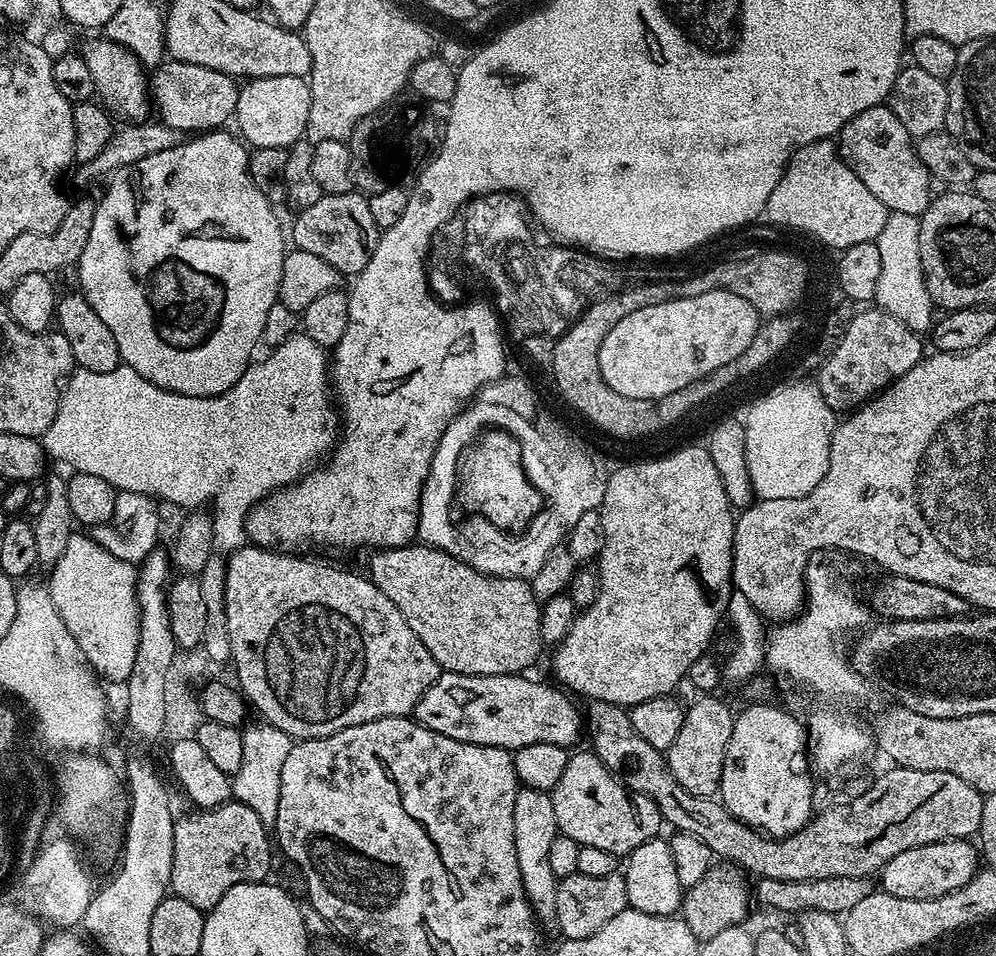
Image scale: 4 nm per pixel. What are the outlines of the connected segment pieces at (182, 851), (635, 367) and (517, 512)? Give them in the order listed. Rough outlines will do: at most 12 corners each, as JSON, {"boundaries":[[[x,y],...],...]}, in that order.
{"boundaries":[[[231,799],[174,826],[171,895],[207,914],[269,879],[269,825]],[[726,290],[628,316],[598,351],[612,388],[660,396],[761,331]],[[485,431],[466,462],[468,504],[500,528],[536,512],[513,436]]]}

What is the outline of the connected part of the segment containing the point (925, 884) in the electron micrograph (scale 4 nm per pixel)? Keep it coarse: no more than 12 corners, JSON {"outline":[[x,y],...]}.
{"outline":[[968,840],[890,858],[879,887],[898,898],[956,892],[978,871]]}

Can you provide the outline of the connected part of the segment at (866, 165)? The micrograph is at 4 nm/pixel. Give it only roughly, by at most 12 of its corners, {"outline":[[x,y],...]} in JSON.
{"outline":[[892,109],[862,110],[838,151],[889,213],[921,217],[932,181]]}

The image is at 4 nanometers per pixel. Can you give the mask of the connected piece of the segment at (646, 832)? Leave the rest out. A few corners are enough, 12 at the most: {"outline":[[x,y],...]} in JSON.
{"outline":[[595,752],[550,793],[559,835],[617,858],[662,828]]}

